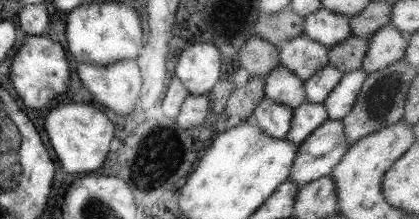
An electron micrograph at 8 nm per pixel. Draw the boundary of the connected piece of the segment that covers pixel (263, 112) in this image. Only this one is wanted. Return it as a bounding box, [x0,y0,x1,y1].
[251,97,292,139]

